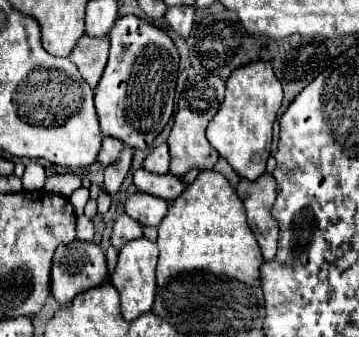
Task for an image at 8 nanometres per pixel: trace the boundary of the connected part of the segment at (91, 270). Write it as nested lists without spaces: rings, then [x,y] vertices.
[[[74,240],[70,246],[62,244],[56,248],[54,262],[52,262],[52,296],[60,304],[66,304],[76,294],[102,286],[108,280],[110,280],[110,274],[108,274],[108,266],[106,266],[106,254],[102,252],[102,248],[98,244]]]

